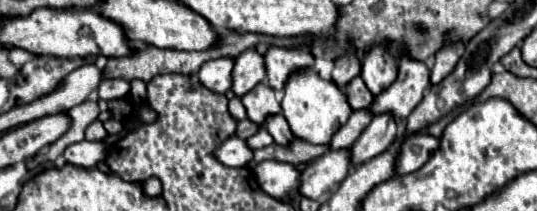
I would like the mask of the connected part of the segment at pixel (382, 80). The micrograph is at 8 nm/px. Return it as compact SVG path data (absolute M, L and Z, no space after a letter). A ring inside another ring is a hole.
M373 46L361 64L361 78L369 92L377 96L395 82L395 76L397 60L383 46Z

